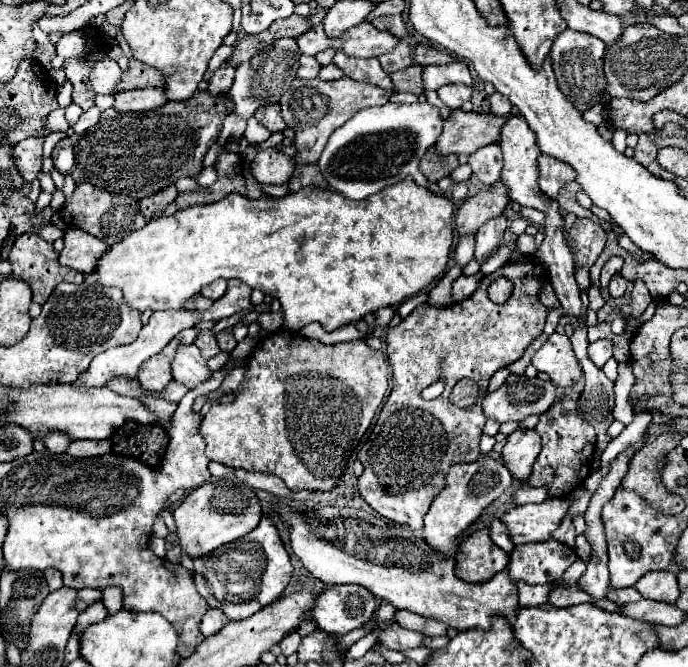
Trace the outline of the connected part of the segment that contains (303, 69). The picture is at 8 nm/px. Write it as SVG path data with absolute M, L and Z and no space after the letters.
M306 54L300 56L300 66L298 66L298 72L296 72L298 78L306 78L306 80L316 78L318 70L320 70L320 64L316 62L314 56L306 56Z

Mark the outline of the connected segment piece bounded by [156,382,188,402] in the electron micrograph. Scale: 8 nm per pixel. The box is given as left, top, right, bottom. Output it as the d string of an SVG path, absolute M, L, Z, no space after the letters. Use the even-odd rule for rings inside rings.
M170 382L170 384L166 386L166 390L160 392L160 394L156 394L156 396L162 396L162 398L166 398L166 400L174 400L174 402L180 402L182 396L187 392L188 389L184 384L180 384L180 382Z

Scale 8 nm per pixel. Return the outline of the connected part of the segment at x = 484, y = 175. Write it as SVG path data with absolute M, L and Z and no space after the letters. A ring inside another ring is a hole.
M488 144L478 148L474 154L470 154L468 164L472 166L472 172L480 178L484 186L492 186L500 180L502 172L502 156L500 156L500 144Z

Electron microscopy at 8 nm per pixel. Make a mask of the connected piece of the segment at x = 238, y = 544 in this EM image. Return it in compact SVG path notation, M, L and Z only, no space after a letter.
M268 518L260 520L260 524L254 528L254 532L248 532L246 536L242 536L240 540L236 540L232 544L226 544L224 548L218 548L216 552L212 552L212 556L194 560L194 584L200 592L200 596L208 602L208 606L220 608L230 620L244 620L244 618L252 616L254 612L258 612L260 608L272 604L276 598L280 598L280 594L288 586L290 578L292 578L290 556L278 536L278 530L274 528L274 524Z

